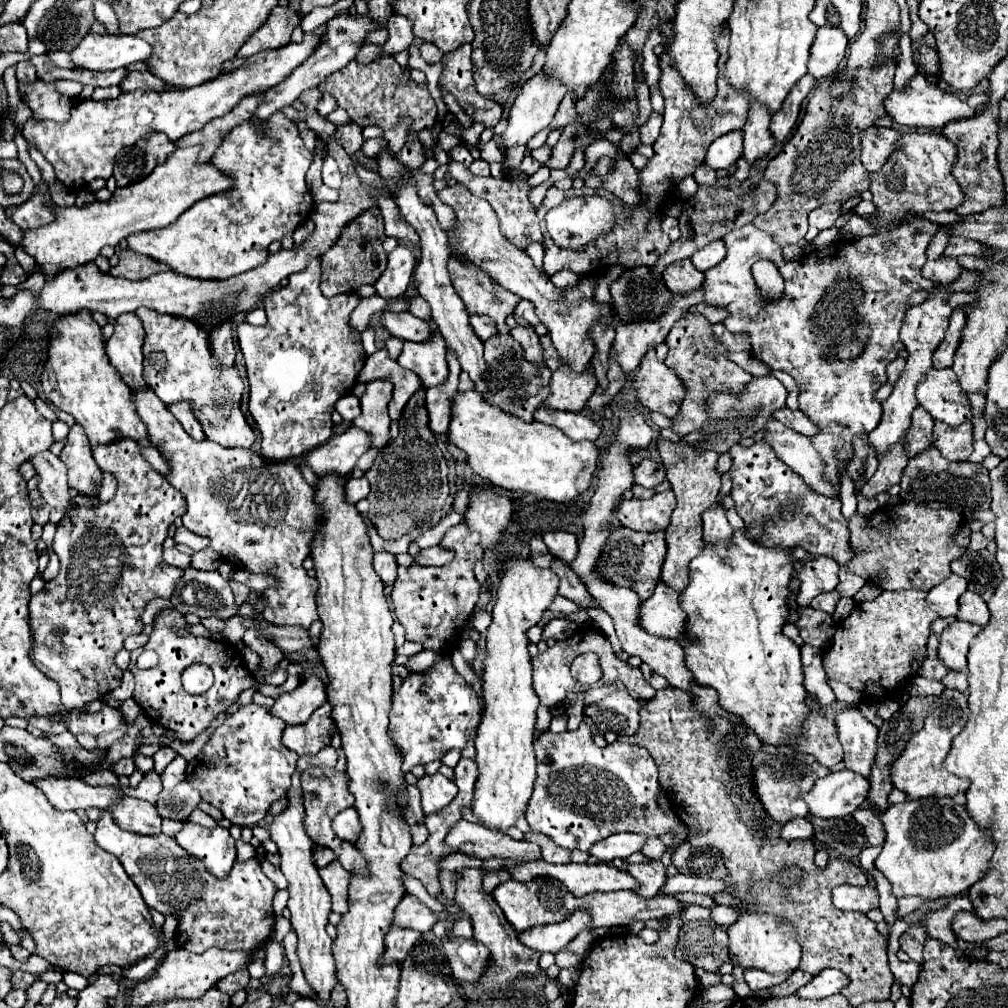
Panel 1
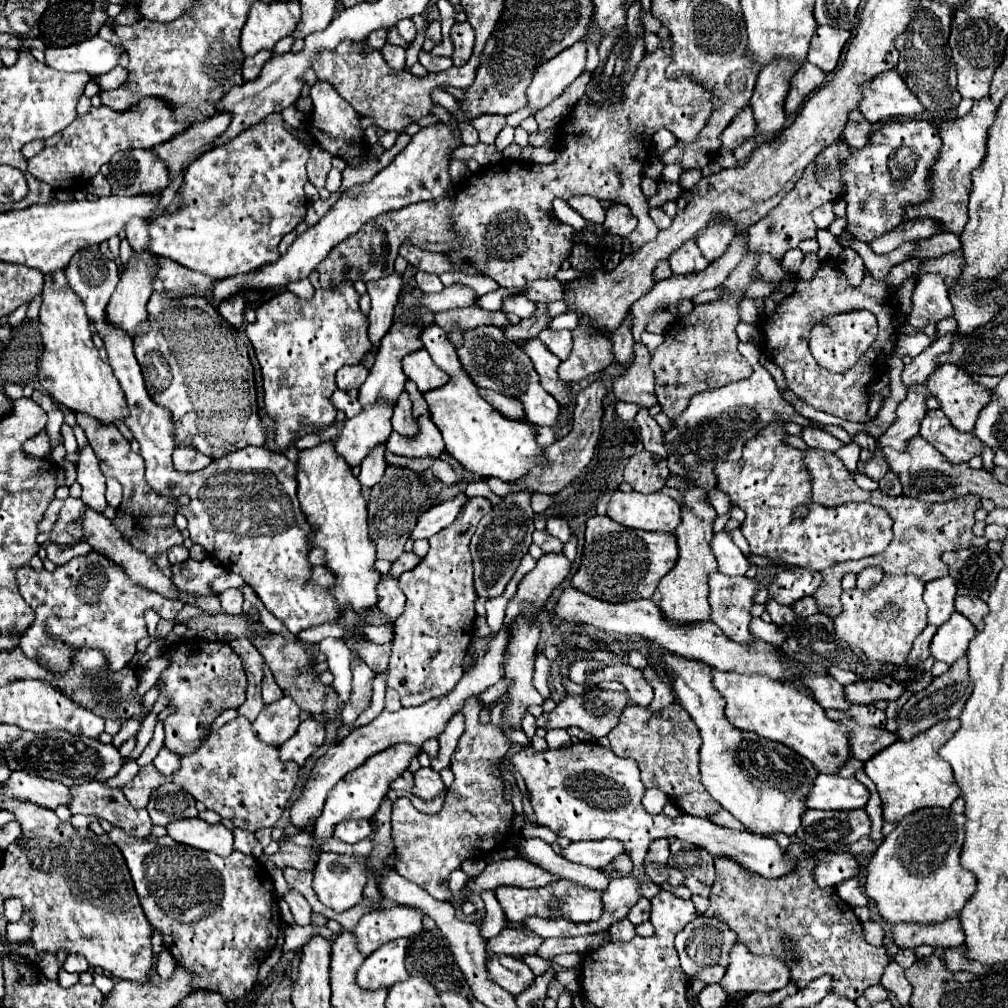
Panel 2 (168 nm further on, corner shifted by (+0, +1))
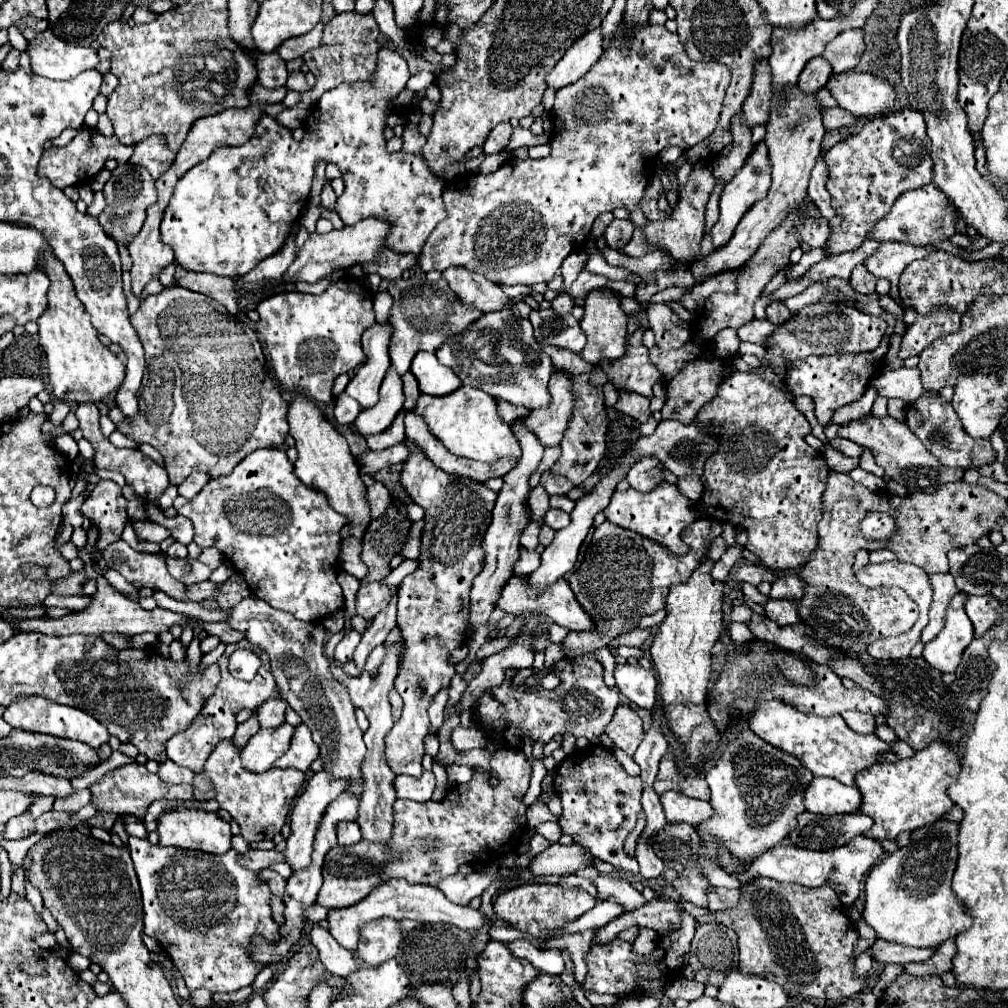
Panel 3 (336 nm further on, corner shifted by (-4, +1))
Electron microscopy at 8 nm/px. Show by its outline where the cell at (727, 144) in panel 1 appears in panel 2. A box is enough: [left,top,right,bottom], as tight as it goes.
[722,105,756,151]

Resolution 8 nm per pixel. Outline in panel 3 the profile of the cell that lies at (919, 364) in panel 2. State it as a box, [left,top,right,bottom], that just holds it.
[870,367,922,403]

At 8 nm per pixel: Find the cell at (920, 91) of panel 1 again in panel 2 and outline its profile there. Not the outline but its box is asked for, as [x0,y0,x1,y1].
[858,69,922,123]

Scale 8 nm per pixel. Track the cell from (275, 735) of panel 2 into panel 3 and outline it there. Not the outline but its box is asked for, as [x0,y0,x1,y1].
[242,721,294,771]

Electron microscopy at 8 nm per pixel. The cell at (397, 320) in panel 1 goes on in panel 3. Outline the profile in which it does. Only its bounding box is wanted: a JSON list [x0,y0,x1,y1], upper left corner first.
[416,385,522,465]

